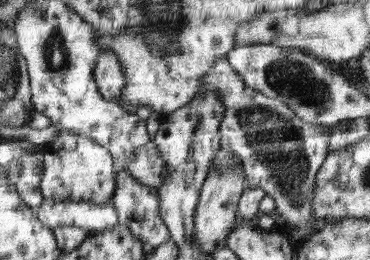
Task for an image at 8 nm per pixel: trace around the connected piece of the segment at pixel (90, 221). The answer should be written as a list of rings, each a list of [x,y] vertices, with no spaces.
[[[43,197],[41,206],[35,211],[42,224],[51,230],[57,226],[75,226],[85,230],[87,234],[93,234],[104,232],[118,223],[112,201],[98,206],[91,201]]]

